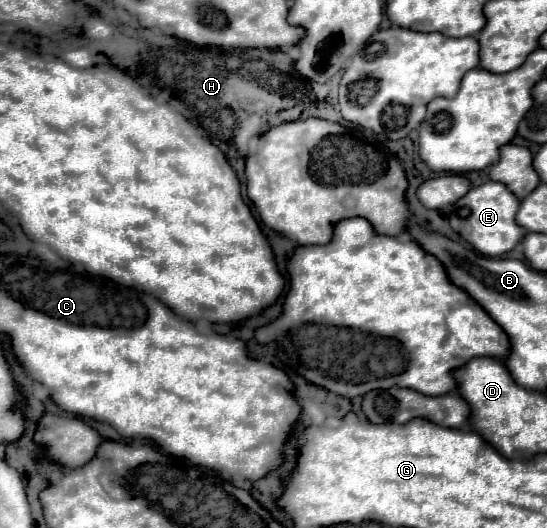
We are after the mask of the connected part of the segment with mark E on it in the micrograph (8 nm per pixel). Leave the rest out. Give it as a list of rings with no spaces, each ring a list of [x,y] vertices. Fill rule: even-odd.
[[[486,182],[482,186],[472,188],[464,198],[454,204],[454,210],[450,214],[450,226],[480,254],[504,256],[506,252],[514,250],[526,236],[526,230],[516,224],[518,208],[520,200],[506,186],[502,186],[500,182]]]

